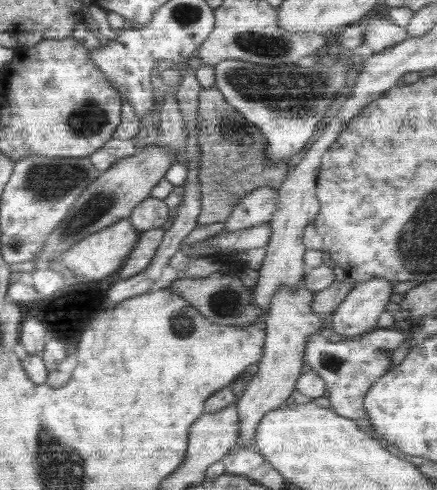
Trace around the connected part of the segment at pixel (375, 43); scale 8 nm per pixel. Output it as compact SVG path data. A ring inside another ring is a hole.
M365 16L360 23L364 27L364 43L360 51L364 54L380 52L409 38L409 30L405 26L396 25L389 19Z

